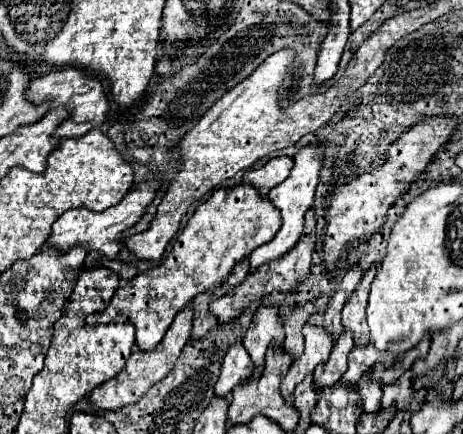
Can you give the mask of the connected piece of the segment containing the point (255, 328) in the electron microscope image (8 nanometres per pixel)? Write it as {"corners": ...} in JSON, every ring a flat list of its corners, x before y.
{"corners":[[260,306,254,314,254,320,244,336,244,348,250,354,254,362,254,378,260,378,264,370,264,356,270,346,282,346,284,340,284,328,280,322,278,308,266,308]]}

